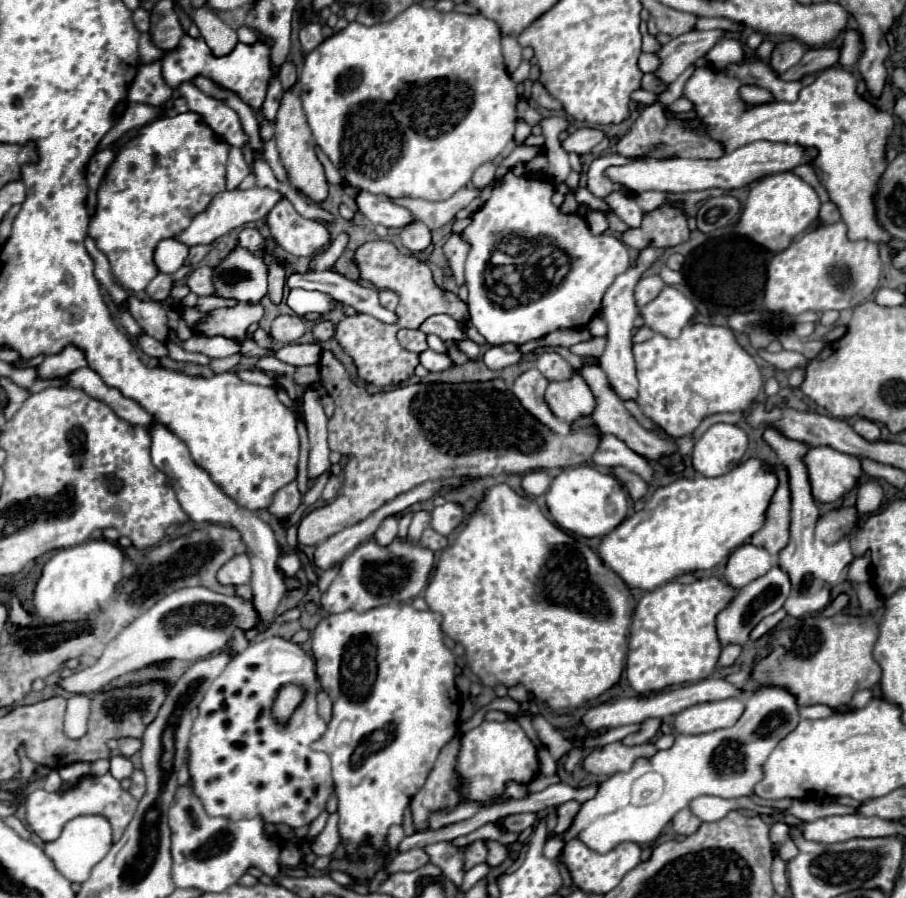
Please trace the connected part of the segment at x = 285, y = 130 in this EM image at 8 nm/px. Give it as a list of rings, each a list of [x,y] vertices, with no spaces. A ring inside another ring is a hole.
[[[291,86],[289,90],[283,92],[281,106],[279,106],[279,112],[277,112],[277,118],[273,124],[275,124],[275,142],[277,142],[279,158],[281,158],[281,164],[285,166],[285,170],[289,174],[289,184],[293,188],[297,188],[299,192],[307,194],[309,198],[313,198],[315,202],[325,200],[327,180],[325,180],[323,166],[315,154],[315,142],[313,142],[311,130],[307,126],[307,120],[305,120],[303,108],[301,108],[301,98],[299,98],[297,86]]]

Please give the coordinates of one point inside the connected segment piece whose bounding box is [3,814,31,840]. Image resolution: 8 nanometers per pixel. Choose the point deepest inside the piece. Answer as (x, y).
(13, 821)

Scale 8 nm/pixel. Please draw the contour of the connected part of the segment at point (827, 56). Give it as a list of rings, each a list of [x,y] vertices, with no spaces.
[[[811,48],[811,50],[805,52],[805,56],[801,58],[799,64],[795,64],[787,72],[779,74],[779,78],[785,80],[785,82],[801,80],[805,74],[815,74],[815,72],[821,72],[825,68],[835,66],[837,58],[839,58],[837,48]]]

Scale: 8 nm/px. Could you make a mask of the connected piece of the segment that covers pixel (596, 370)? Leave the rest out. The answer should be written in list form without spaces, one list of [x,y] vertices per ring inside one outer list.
[[[585,364],[585,366],[579,368],[579,374],[583,374],[583,380],[587,382],[587,386],[591,386],[591,392],[595,394],[597,406],[595,406],[595,414],[591,414],[591,416],[593,416],[593,420],[595,420],[595,424],[599,426],[601,432],[605,432],[605,434],[611,434],[611,432],[613,432],[617,438],[621,438],[623,442],[627,442],[627,446],[629,446],[631,450],[635,450],[637,454],[641,454],[641,456],[645,456],[645,458],[649,458],[649,460],[659,460],[663,454],[675,452],[675,446],[673,446],[669,440],[663,440],[663,438],[659,438],[657,434],[653,434],[651,430],[643,428],[643,426],[629,414],[629,410],[623,406],[623,400],[613,392],[613,388],[611,388],[611,384],[609,384],[609,380],[607,380],[607,374],[603,374],[603,368],[601,368],[599,364]]]

